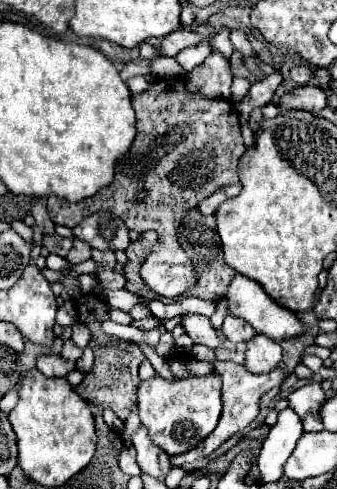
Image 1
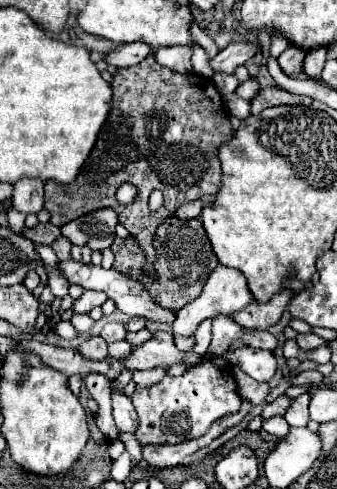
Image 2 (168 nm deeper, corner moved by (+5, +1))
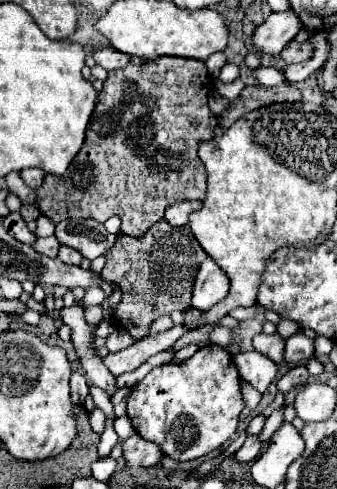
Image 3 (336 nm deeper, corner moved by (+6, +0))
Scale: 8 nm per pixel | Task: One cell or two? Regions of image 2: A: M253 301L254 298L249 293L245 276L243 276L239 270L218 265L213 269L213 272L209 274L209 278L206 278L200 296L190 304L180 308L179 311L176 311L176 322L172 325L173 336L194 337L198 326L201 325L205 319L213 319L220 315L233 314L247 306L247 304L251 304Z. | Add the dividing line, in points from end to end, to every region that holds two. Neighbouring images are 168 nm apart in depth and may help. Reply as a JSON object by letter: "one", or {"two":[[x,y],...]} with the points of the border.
{"A":"one"}

